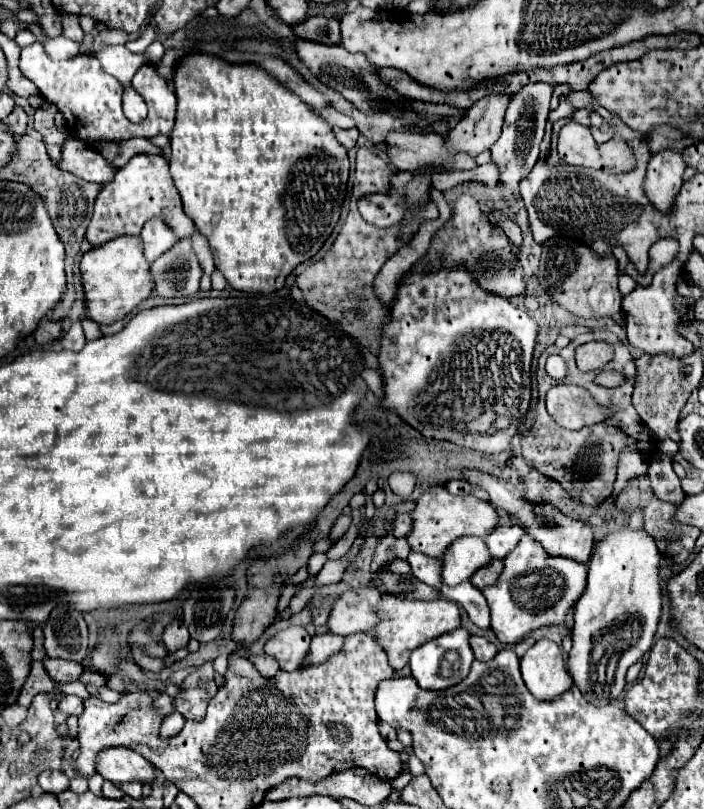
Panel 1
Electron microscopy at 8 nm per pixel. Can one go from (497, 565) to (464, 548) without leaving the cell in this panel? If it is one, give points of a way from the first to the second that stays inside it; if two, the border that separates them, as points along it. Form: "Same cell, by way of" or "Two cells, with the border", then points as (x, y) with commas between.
Two cells, with the border (470, 581), (473, 578), (473, 575), (476, 574), (477, 571), (481, 570), (481, 567), (489, 566), (493, 562), (494, 558)

